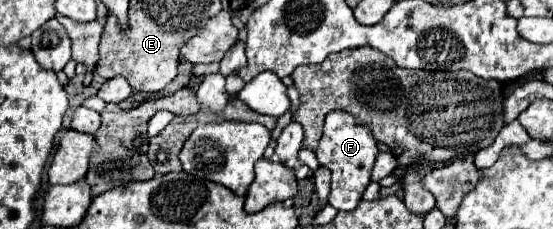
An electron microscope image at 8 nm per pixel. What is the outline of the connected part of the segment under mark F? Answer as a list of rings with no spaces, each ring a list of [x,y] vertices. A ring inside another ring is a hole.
[[[333,110],[327,114],[323,136],[317,146],[317,160],[321,166],[331,170],[331,192],[329,192],[327,202],[335,210],[357,208],[367,184],[371,182],[371,170],[373,170],[377,152],[379,152],[377,140],[369,134],[365,126],[357,124],[357,120],[351,114],[343,110]]]

